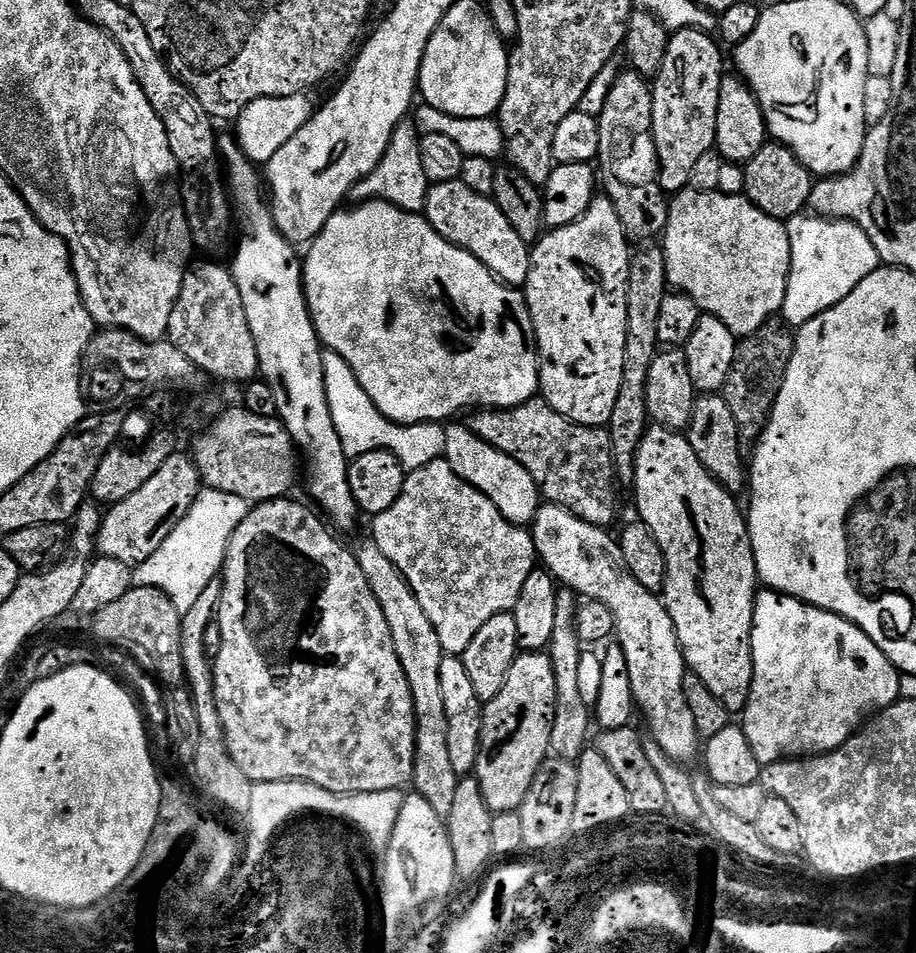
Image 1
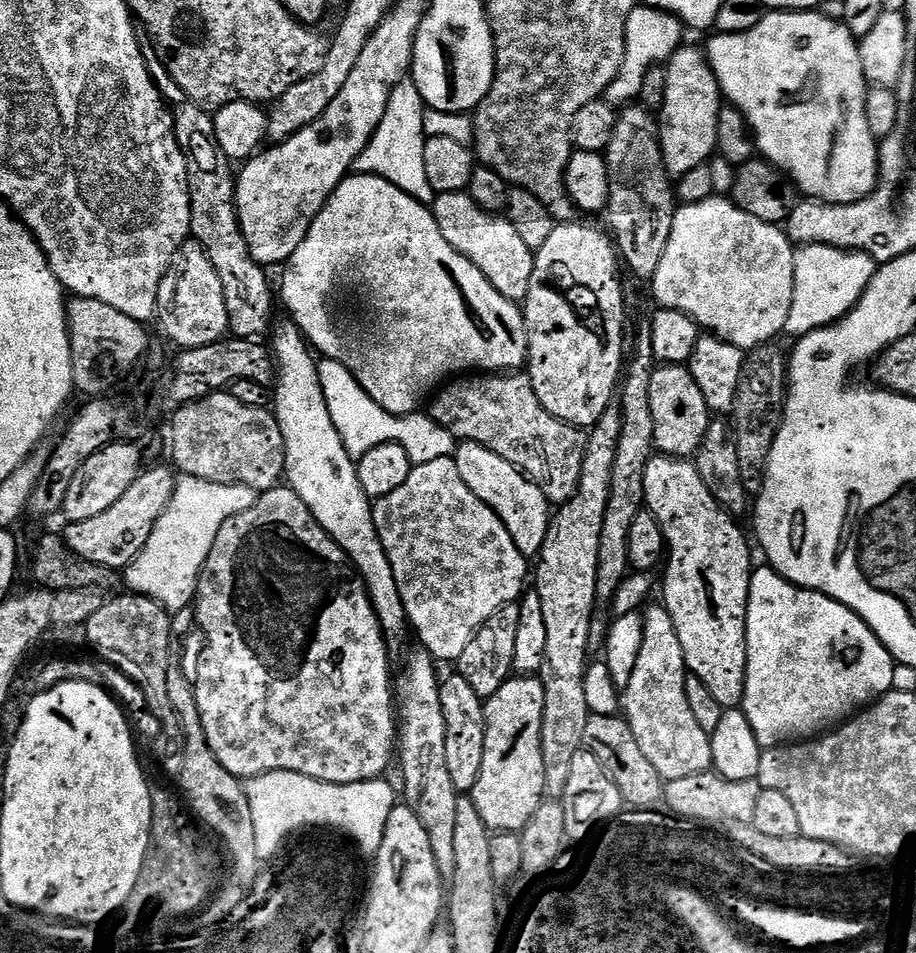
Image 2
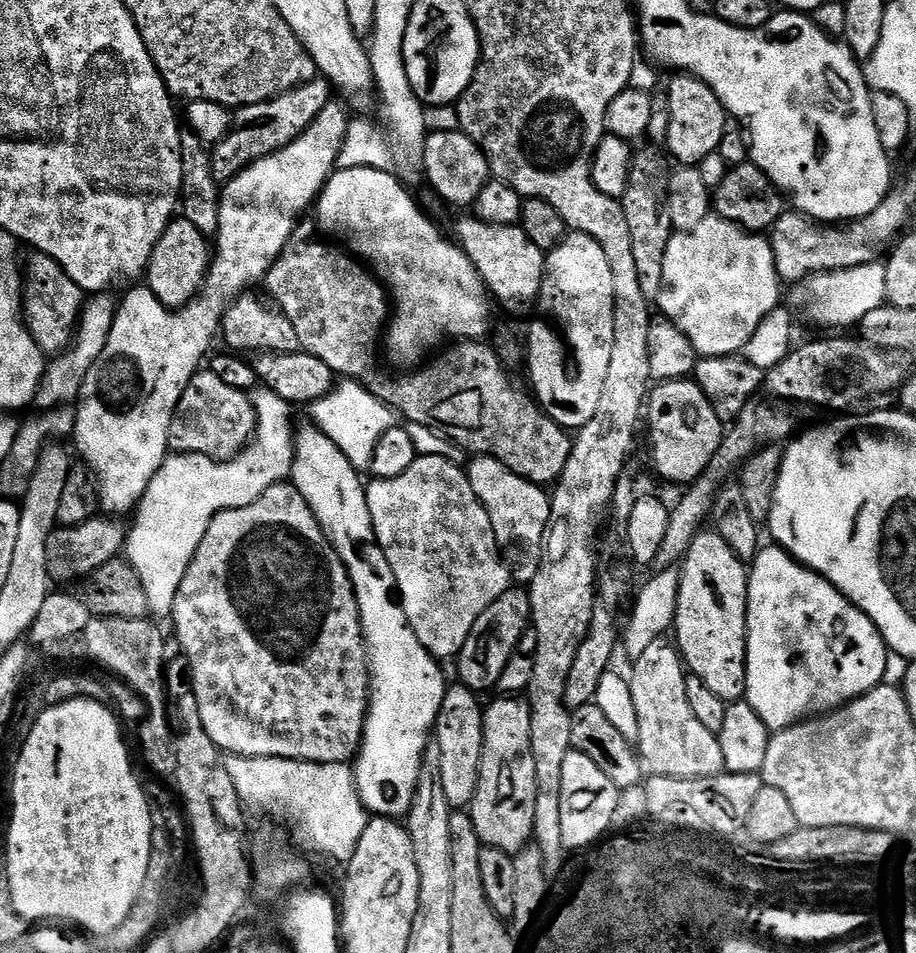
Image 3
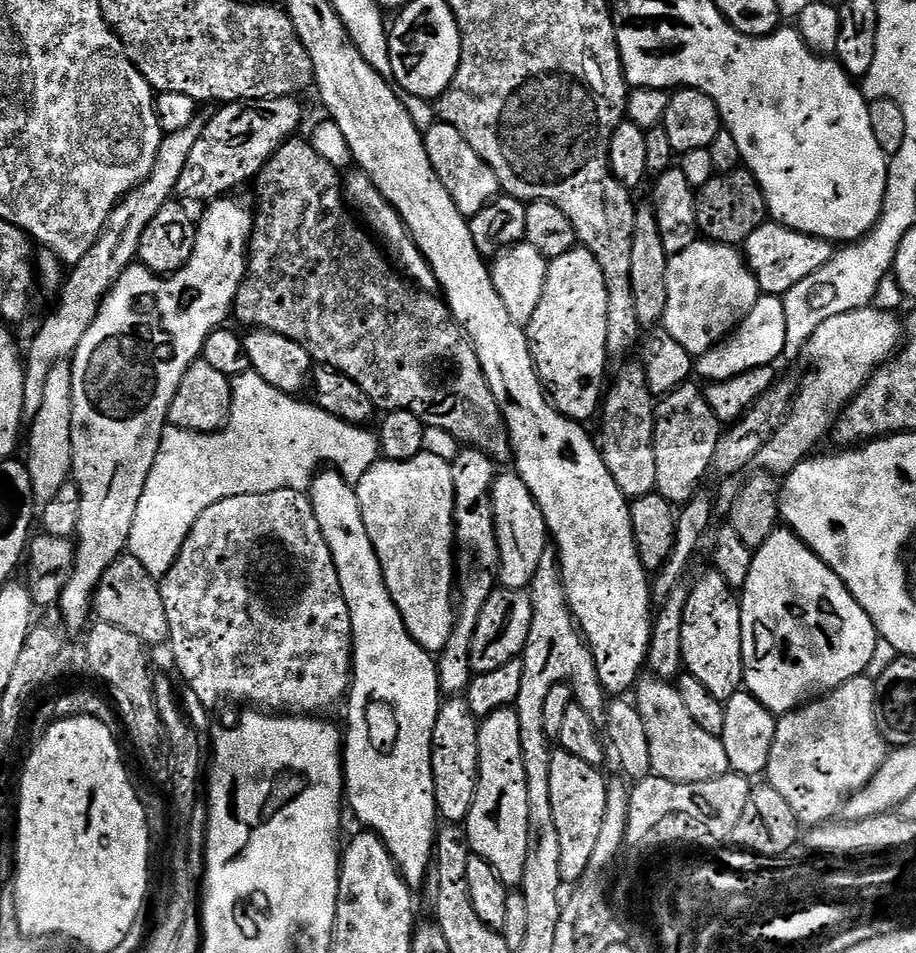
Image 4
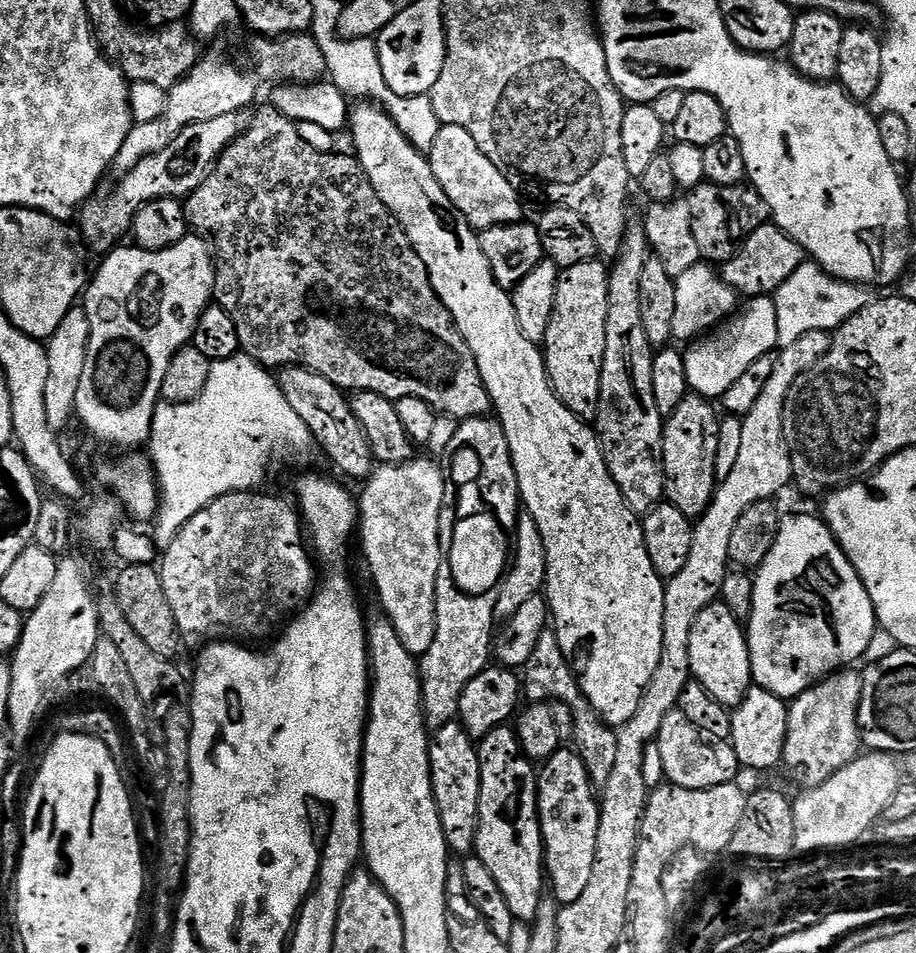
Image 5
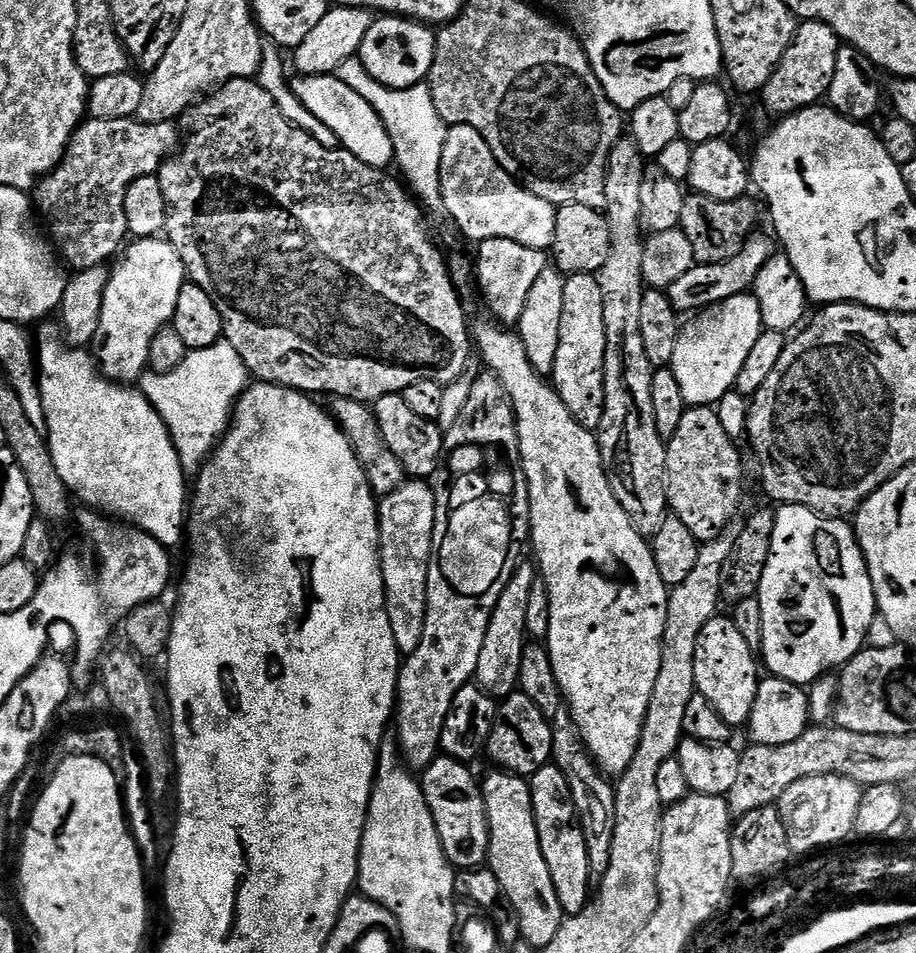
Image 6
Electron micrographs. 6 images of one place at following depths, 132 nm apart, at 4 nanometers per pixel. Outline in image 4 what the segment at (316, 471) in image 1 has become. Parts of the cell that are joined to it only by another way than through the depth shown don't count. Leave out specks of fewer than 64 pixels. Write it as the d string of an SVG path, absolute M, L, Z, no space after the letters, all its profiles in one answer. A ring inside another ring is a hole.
M324 470L315 477L310 489L310 499L314 506L314 514L318 518L318 524L322 526L322 534L326 538L326 546L330 546L330 554L334 558L334 566L338 570L338 582L344 591L346 606L350 610L350 622L352 623L352 686L346 697L346 709L348 708L348 732L346 728L346 749L344 752L344 777L346 779L346 800L350 805L350 812L361 820L365 829L371 830L379 836L380 840L392 852L392 857L400 865L400 871L405 880L415 882L424 876L428 868L428 860L433 859L436 839L438 837L438 809L436 806L436 787L434 786L434 774L432 773L432 739L434 738L434 722L438 722L442 693L440 690L440 669L433 653L430 653L406 630L406 622L394 606L390 598L390 590L384 581L382 566L378 562L378 554L370 542L370 534L366 534L366 522L362 522L362 510L356 497L355 487L345 480L335 470Z

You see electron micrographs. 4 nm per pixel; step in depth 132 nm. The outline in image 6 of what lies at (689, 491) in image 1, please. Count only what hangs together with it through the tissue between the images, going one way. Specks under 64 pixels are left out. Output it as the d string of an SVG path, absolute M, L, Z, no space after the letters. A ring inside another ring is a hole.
M717 614L710 622L706 622L706 626L702 626L694 658L696 690L712 703L718 714L722 714L726 723L733 726L747 725L754 710L754 698L758 694L761 677L756 676L758 660L752 656L755 656L754 649L746 646L738 626L734 626L734 622L727 615Z

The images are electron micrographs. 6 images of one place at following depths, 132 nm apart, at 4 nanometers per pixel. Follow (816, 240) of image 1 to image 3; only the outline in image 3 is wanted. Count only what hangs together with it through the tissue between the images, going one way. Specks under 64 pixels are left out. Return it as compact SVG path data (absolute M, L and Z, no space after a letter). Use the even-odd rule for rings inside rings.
M877 262L843 268L837 272L822 272L819 276L811 277L803 285L804 300L808 303L808 312L816 324L825 324L828 330L848 330L851 326L859 325L861 320L870 314L870 310L878 310L886 304L886 274L887 267Z

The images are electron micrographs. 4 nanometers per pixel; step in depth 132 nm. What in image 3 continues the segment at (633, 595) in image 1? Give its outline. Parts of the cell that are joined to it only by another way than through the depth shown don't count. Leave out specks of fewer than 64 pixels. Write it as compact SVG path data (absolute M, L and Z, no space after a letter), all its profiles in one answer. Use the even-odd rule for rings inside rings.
M660 639L643 651L642 656L631 665L632 676L628 680L630 694L633 695L635 713L638 714L638 751L647 771L654 776L670 778L710 778L725 771L722 746L719 736L710 734L690 710L686 698L686 665L675 645L667 639Z

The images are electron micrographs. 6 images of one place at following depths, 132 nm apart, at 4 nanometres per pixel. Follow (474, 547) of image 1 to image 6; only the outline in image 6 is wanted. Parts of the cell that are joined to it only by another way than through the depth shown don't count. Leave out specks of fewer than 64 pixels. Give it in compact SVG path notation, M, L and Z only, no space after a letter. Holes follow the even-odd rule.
M412 478L394 490L390 495L379 501L378 511L380 513L380 569L384 579L384 601L390 614L390 630L394 630L394 642L401 654L407 654L418 650L418 642L422 642L422 630L426 626L426 598L428 597L428 563L432 557L432 539L434 538L434 522L436 521L436 494L431 483L420 478Z

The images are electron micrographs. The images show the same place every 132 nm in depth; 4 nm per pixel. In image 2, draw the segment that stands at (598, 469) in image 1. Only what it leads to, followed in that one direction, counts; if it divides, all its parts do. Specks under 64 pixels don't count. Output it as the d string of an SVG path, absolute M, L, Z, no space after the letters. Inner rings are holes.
M468 374L463 378L456 378L451 382L445 383L443 387L431 397L430 405L431 404L432 409L430 409L430 415L433 420L438 422L438 426L450 430L450 434L457 442L469 440L478 446L486 446L486 450L494 450L494 454L498 454L498 458L506 458L506 462L510 462L516 468L520 469L529 480L532 480L540 487L549 505L559 506L565 504L566 501L576 493L576 487L582 474L582 462L584 461L585 433L581 431L581 429L575 428L573 424L563 424L558 418L554 418L550 414L550 410L546 410L546 406L542 406L542 402L538 402L538 394L534 394L532 380L527 374Z

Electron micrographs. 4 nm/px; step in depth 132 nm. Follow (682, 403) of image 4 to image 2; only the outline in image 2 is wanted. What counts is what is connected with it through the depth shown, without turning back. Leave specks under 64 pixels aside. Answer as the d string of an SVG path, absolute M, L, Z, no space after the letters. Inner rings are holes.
M666 364L657 367L650 378L650 410L654 413L654 442L656 452L677 458L695 457L702 446L702 438L706 438L706 430L710 423L710 413L706 406L706 398L702 398L702 390L698 390L698 382L682 364Z

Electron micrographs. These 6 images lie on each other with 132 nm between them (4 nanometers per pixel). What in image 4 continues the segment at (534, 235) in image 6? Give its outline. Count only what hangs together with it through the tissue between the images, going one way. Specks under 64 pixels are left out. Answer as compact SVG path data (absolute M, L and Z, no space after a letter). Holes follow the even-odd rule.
M437 122L424 132L426 154L438 174L438 178L446 186L450 198L458 206L463 216L479 217L480 213L501 195L500 180L487 162L470 146L467 138L454 126Z

